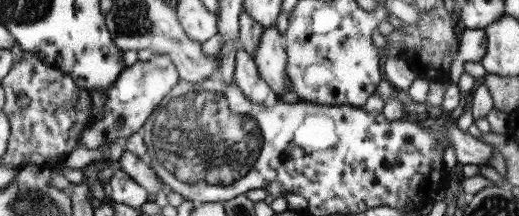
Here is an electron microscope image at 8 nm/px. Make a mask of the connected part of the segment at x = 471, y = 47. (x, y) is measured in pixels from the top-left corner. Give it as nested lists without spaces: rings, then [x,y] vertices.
[[[458,26],[458,47],[450,64],[449,82],[456,83],[465,62],[477,62],[485,54],[484,32]]]

